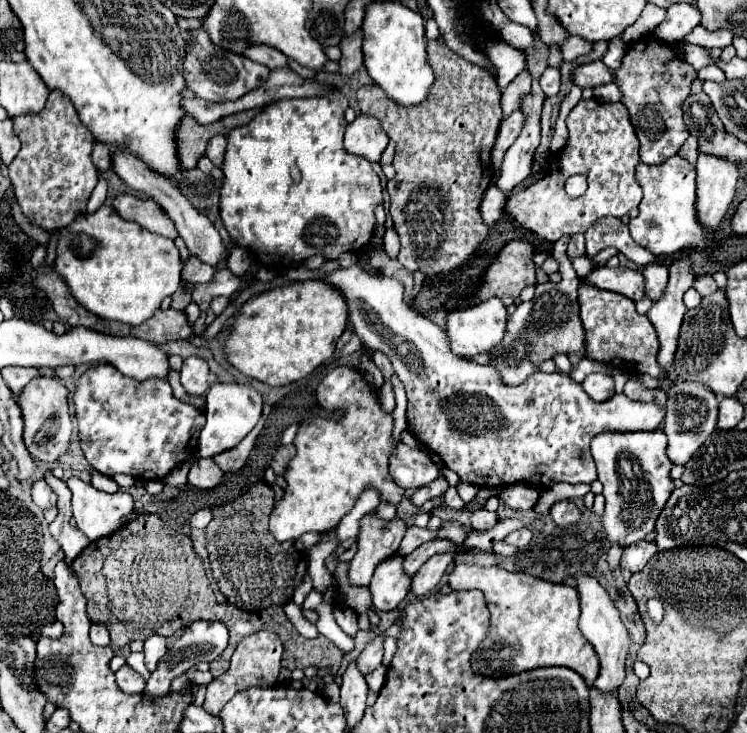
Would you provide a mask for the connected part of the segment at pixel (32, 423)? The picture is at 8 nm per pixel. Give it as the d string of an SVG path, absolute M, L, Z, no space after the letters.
M36 377L32 379L18 397L24 417L24 443L36 461L52 463L66 449L72 433L70 409L68 409L68 389L58 377Z

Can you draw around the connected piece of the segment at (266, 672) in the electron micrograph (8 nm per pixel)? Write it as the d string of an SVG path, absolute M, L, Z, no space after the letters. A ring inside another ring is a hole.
M258 631L246 639L242 639L230 659L230 667L224 675L216 677L212 683L206 685L206 701L204 701L204 709L212 715L218 715L222 711L222 707L242 689L250 689L250 687L270 687L278 683L278 673L282 669L280 665L282 661L282 641L278 639L278 635L274 635L272 631Z

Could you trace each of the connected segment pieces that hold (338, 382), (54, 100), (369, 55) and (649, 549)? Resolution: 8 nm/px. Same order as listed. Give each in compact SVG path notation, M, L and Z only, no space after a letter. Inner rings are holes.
M334 367L330 375L322 379L322 383L316 389L318 407L332 407L330 411L342 411L340 419L328 419L328 417L310 417L300 423L294 447L296 455L288 463L286 471L286 491L280 501L280 505L270 515L270 533L282 543L282 541L296 541L302 533L326 533L334 529L346 513L354 509L354 503L358 501L360 493L366 487L374 487L380 495L382 503L398 505L404 499L402 487L390 479L388 463L390 455L394 455L394 417L392 411L384 411L378 399L378 393L372 389L372 385L364 379L364 375L352 367Z
M60 91L50 93L42 113L18 115L12 121L14 133L22 141L22 149L8 169L22 213L46 231L68 225L80 211L86 211L86 203L98 183L98 169L90 159L94 137L78 119L70 99Z
M372 1L364 15L364 65L370 77L384 89L384 93L402 107L416 107L428 99L434 85L434 69L428 63L424 19L396 1Z
M642 541L642 543L636 543L632 547L626 547L624 553L622 553L622 561L620 561L620 567L622 569L628 569L628 571L640 571L648 559L652 555L658 553L658 547L654 547L654 541Z

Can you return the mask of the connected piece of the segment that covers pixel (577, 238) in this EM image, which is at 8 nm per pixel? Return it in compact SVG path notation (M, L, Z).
M576 233L570 237L570 245L568 245L568 255L574 257L574 255L582 255L584 253L584 245L586 245L586 239L582 233Z

